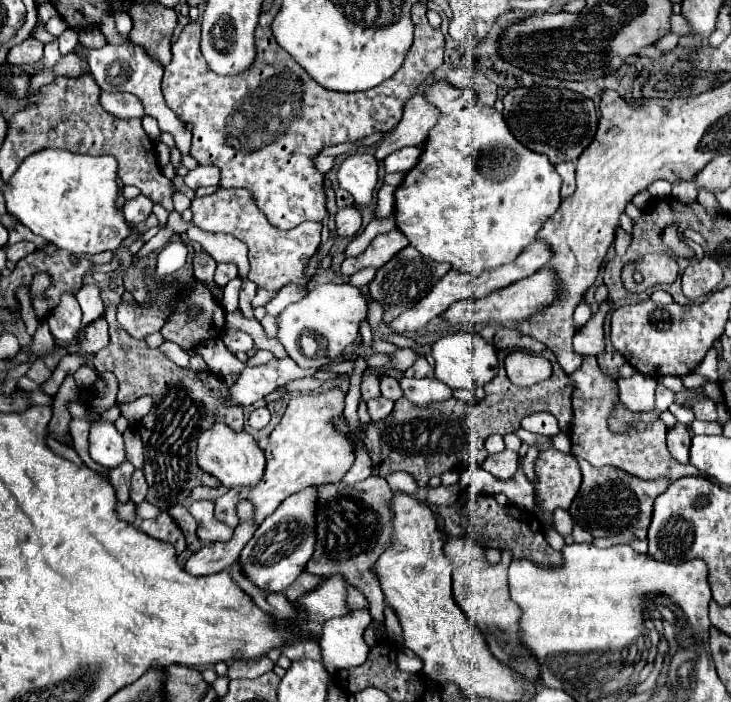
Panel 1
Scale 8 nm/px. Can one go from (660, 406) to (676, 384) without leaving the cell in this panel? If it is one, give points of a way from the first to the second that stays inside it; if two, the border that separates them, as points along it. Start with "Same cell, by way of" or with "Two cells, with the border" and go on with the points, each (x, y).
Two cells, with the border (658, 384), (662, 384), (662, 386), (665, 386), (666, 388), (668, 388), (668, 390), (671, 390), (672, 392), (674, 392), (674, 394)

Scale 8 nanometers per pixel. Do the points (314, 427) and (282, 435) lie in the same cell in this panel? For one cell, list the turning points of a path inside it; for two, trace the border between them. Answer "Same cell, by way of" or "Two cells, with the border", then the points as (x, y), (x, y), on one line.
Same cell, by way of (298, 436)

